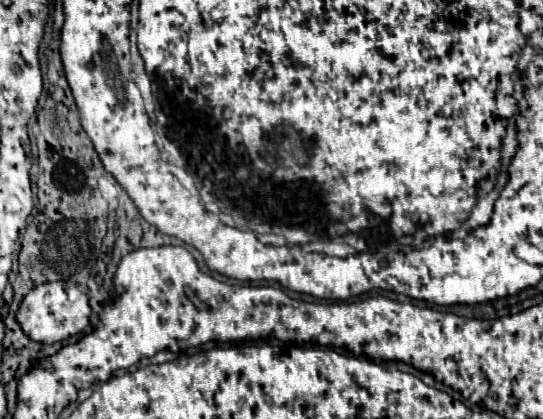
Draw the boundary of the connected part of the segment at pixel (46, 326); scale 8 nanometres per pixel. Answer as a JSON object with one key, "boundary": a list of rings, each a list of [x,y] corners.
{"boundary":[[[68,281],[38,285],[22,299],[16,313],[16,321],[20,323],[22,331],[32,341],[38,343],[56,343],[80,333],[88,325],[88,317],[90,317],[90,305],[86,293],[80,291],[78,285]]]}

